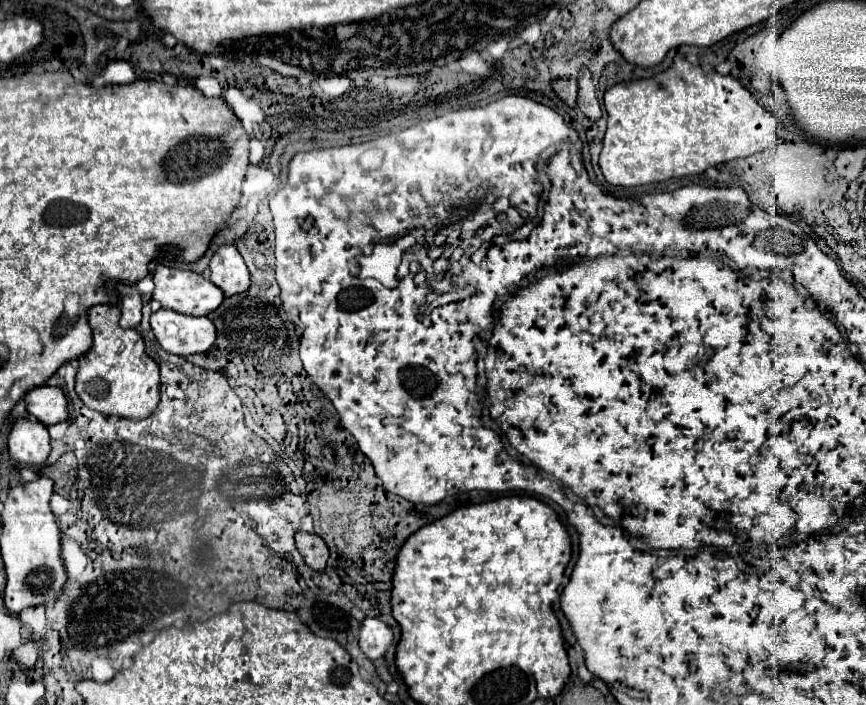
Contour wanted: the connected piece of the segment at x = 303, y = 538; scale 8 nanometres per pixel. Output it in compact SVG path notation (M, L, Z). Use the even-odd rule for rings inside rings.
M298 531L296 533L296 547L308 567L312 567L314 571L324 571L326 561L329 559L329 549L318 535Z

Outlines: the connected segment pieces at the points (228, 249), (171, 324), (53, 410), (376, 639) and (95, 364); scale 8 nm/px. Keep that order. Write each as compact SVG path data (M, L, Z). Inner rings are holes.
M222 245L210 259L210 281L216 283L226 297L244 293L250 285L248 267L234 245Z
M160 309L152 313L150 325L162 349L182 357L192 353L206 353L216 339L216 329L208 317L194 317Z
M50 385L36 387L26 393L24 401L26 401L28 413L36 421L44 423L46 427L68 419L68 401L66 401L62 389L58 389L58 387L50 387Z
M366 617L360 627L360 647L366 653L366 657L370 657L372 661L382 659L392 645L394 645L392 627L380 619Z
M94 305L88 311L94 345L80 359L80 369L76 373L76 393L86 407L104 415L144 419L160 403L160 367L146 355L142 335L136 329L122 329L118 321L118 307Z

